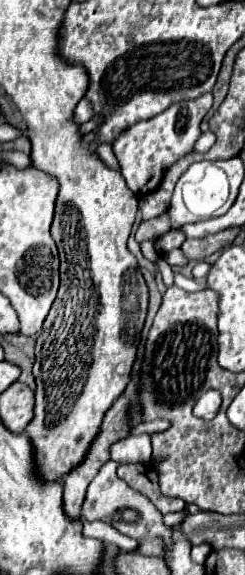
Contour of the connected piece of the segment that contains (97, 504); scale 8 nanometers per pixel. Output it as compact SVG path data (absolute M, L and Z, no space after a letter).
M113 460L105 462L105 466L93 478L93 482L91 482L89 490L87 490L87 500L83 502L83 514L91 514L91 516L83 516L83 520L103 520L103 522L109 522L119 532L123 532L125 536L129 536L129 538L139 542L137 552L141 552L145 556L159 556L159 558L163 558L165 544L171 544L173 526L163 524L163 514L151 504L151 500L147 500L147 496L141 496L139 492L129 488L115 474L115 468L117 468L115 464L119 465L118 462Z

